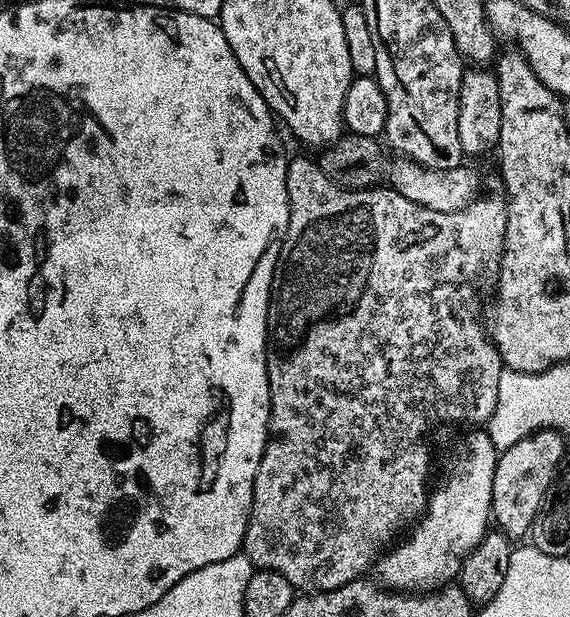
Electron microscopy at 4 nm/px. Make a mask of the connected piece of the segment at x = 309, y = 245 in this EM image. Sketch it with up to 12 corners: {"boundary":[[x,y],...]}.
{"boundary":[[289,158],[242,549],[299,594],[482,427],[501,176],[437,213]]}

